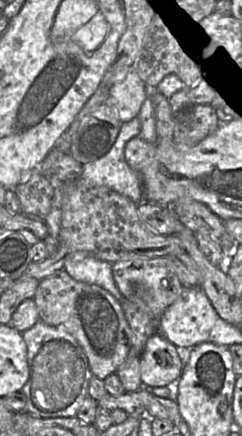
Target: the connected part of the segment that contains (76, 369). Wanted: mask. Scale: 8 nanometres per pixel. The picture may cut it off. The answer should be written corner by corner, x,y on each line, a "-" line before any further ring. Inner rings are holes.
39,320
22,333
27,347
28,380
22,388
26,397
24,411
39,418
73,417
88,395
93,377
88,358
77,340
62,326
51,326

